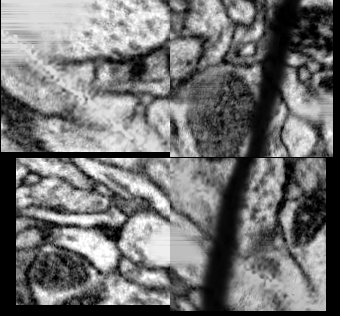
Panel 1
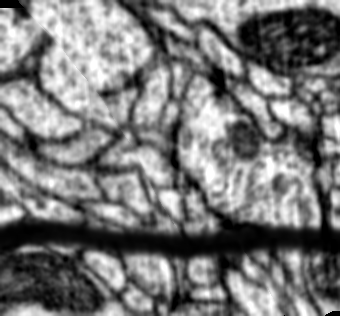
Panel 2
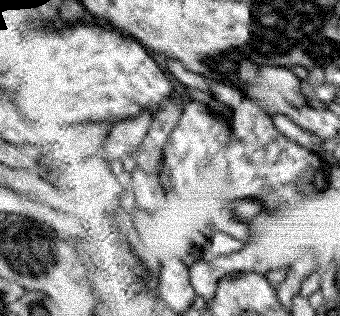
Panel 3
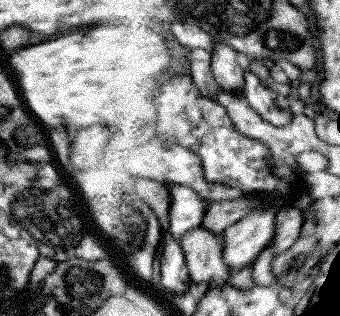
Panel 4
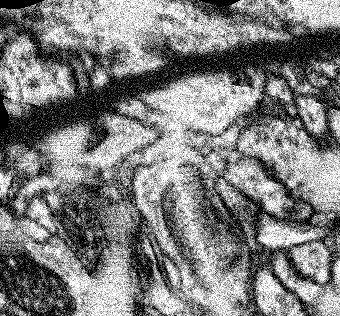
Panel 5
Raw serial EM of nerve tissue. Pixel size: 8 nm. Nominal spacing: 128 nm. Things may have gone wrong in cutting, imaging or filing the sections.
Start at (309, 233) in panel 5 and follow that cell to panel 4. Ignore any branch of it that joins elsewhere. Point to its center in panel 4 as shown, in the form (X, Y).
(187, 211)

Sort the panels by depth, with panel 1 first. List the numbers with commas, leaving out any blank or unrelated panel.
1, 2, 3, 4, 5

